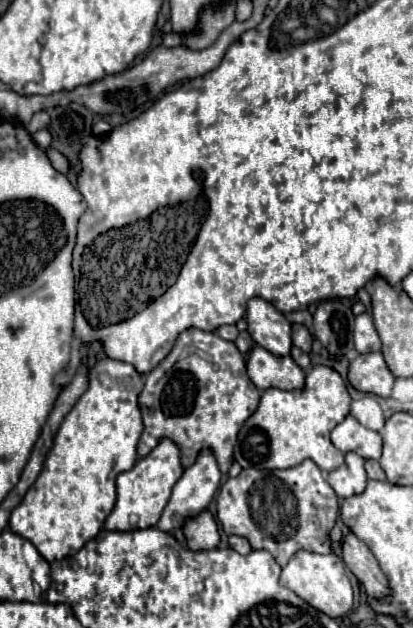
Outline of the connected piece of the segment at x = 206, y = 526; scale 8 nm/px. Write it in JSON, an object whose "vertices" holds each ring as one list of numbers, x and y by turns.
{"vertices":[[208,509,198,513,196,517,188,517,184,521,184,539,186,547,192,551,204,551,204,549,216,549,220,545,220,533,218,525]]}

